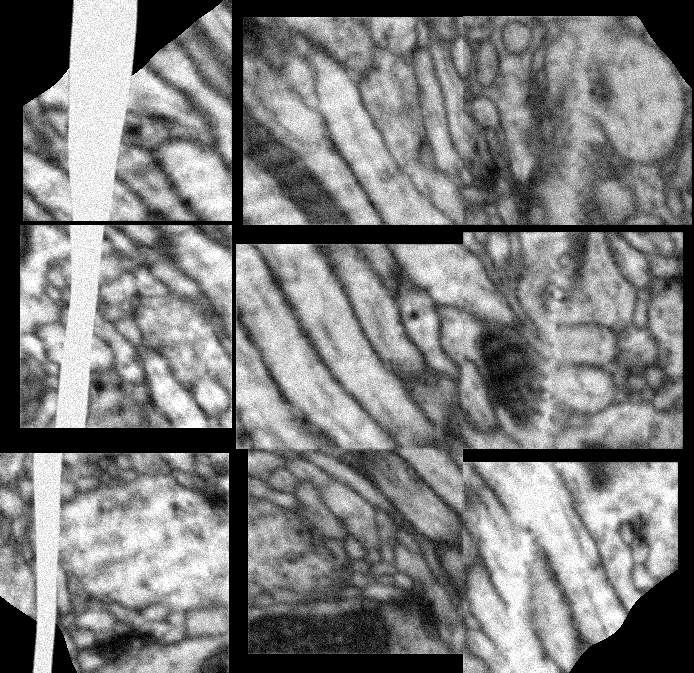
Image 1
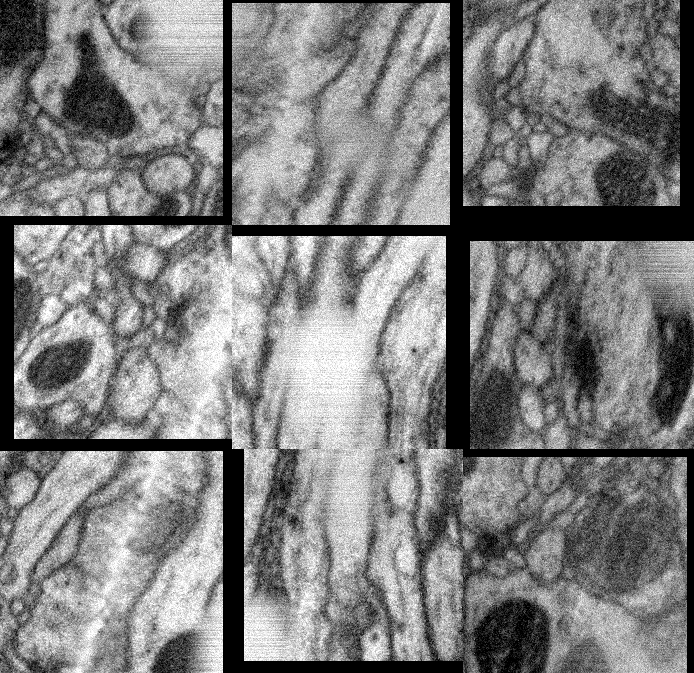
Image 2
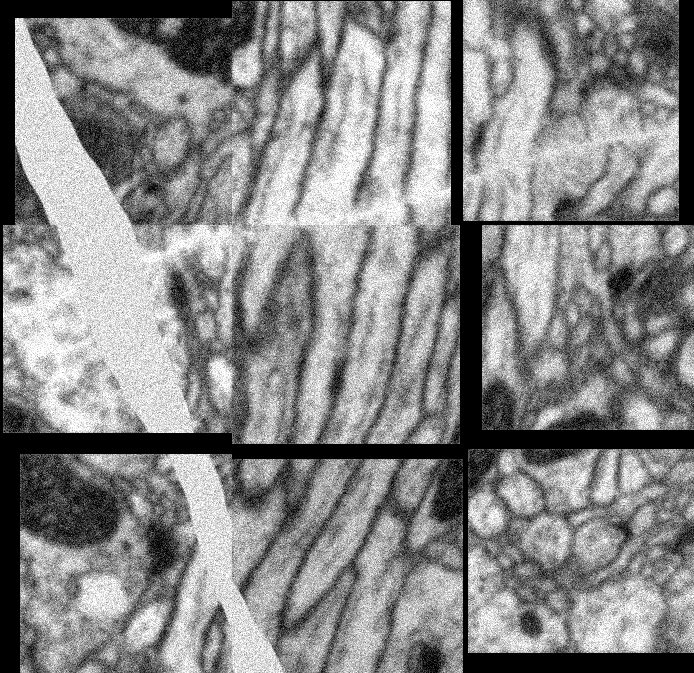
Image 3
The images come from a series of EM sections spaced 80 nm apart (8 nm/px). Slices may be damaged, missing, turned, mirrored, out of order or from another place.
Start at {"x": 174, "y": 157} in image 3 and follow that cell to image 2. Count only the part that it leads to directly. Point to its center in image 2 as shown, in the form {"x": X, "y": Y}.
{"x": 545, "y": 557}

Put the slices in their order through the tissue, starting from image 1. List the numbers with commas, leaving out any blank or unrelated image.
1, 3, 2

